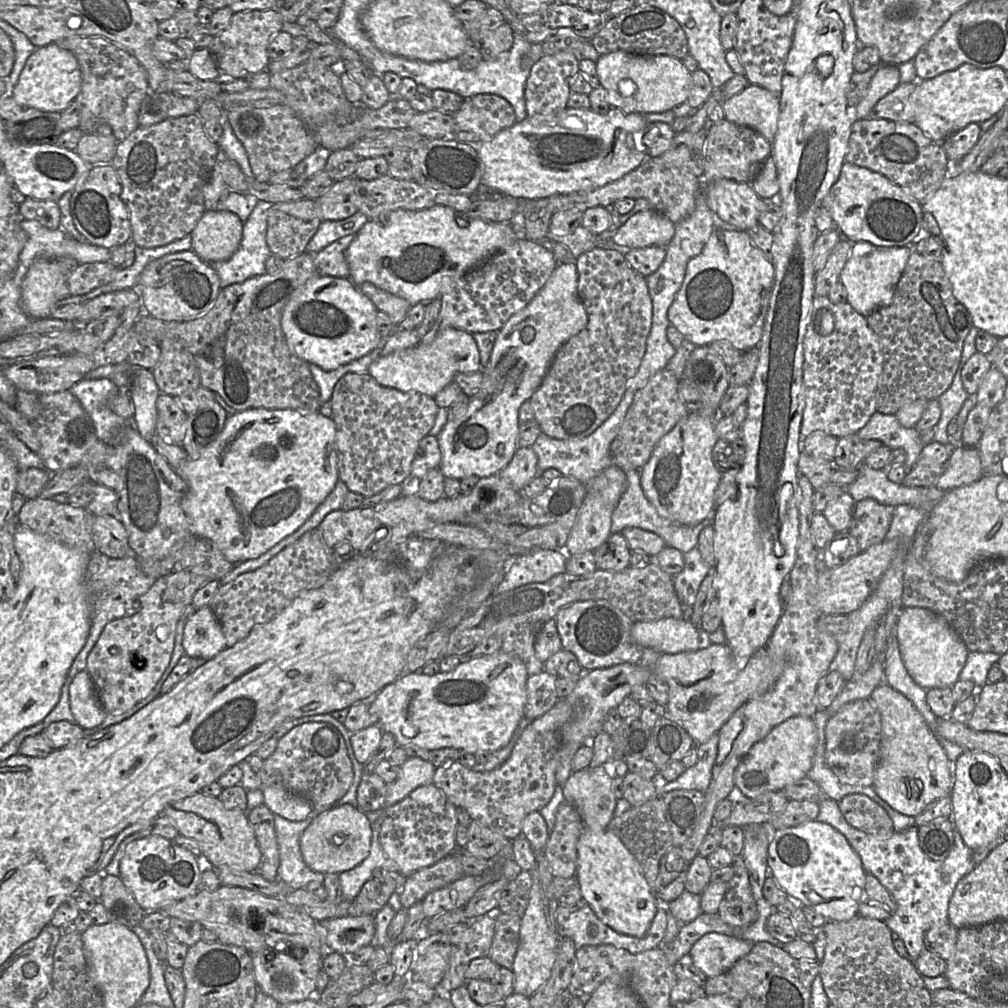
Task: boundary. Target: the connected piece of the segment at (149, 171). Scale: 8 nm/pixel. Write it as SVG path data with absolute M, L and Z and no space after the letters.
M197 114L167 118L151 126L138 126L119 142L111 165L121 182L121 199L129 212L131 240L136 246L155 248L179 240L191 234L206 211L203 187L220 158L220 149L217 143L210 141L206 136L203 123Z

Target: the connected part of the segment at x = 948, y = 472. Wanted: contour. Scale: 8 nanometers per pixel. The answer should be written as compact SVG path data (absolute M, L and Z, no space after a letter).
M961 445L952 452L936 487L948 491L972 484L981 477L982 464L978 448Z

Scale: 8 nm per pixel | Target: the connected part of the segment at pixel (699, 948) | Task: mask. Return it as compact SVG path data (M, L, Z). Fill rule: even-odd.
M711 932L692 947L694 965L708 978L728 971L738 960L748 955L755 943L740 936Z

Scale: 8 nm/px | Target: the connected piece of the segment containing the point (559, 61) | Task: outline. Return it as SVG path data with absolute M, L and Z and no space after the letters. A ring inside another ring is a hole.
M570 51L544 54L532 67L525 84L527 117L548 115L567 107L571 78L579 71L579 58Z

